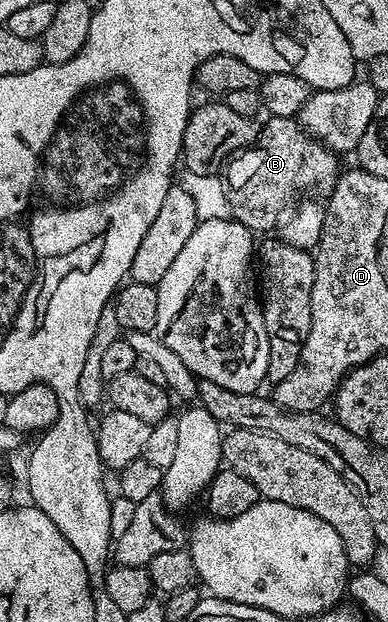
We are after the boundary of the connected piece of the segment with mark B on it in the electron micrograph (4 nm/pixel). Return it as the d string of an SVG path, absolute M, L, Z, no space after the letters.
M268 116L266 120L255 144L230 158L225 166L231 217L255 235L274 230L302 189L312 185L315 189L330 190L341 172L340 158L312 138L295 117Z

